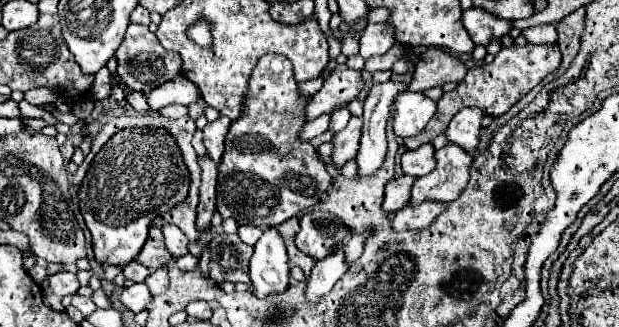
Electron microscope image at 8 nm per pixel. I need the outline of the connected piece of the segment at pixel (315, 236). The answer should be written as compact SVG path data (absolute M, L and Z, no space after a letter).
M327 211L305 213L299 223L301 229L295 235L295 245L315 261L331 253L331 249L343 243L347 235L347 225Z

